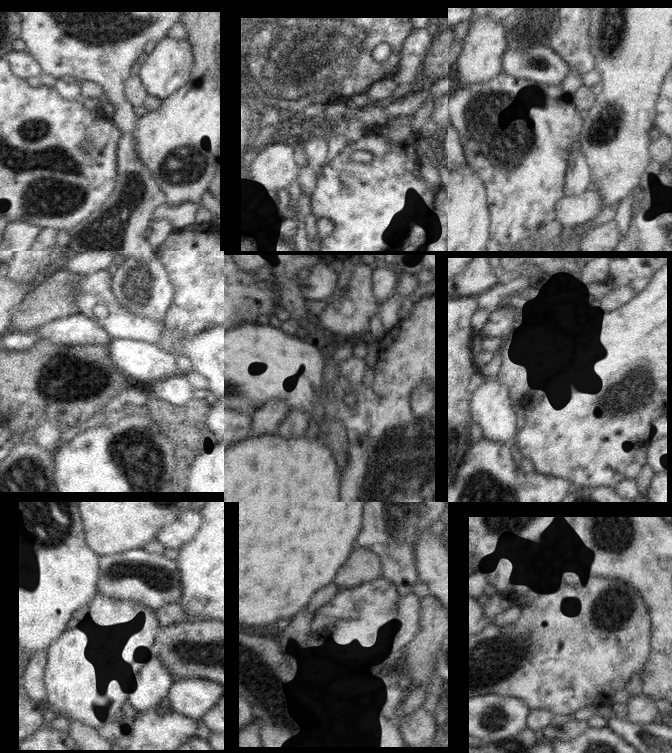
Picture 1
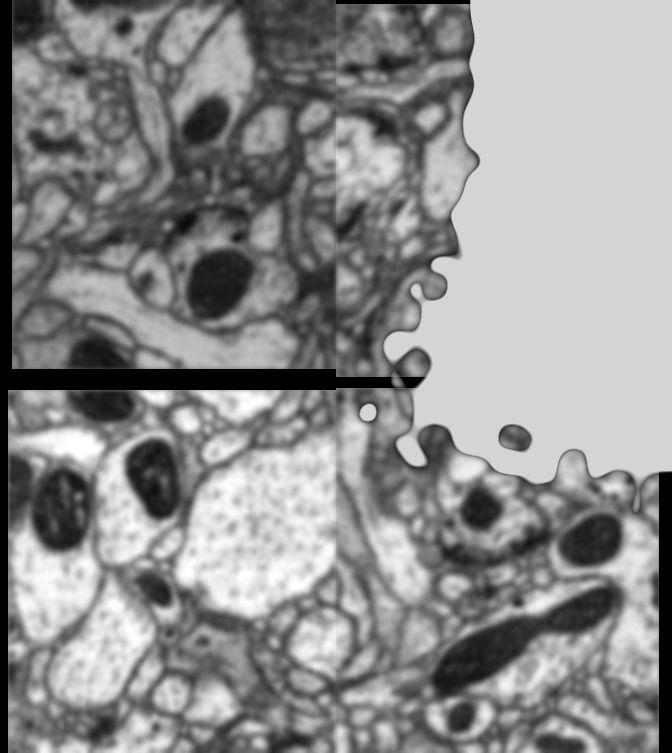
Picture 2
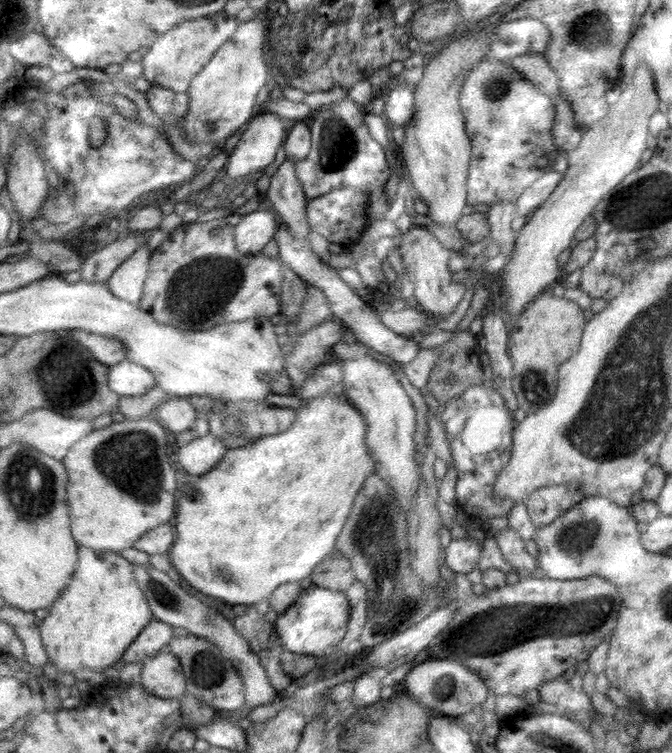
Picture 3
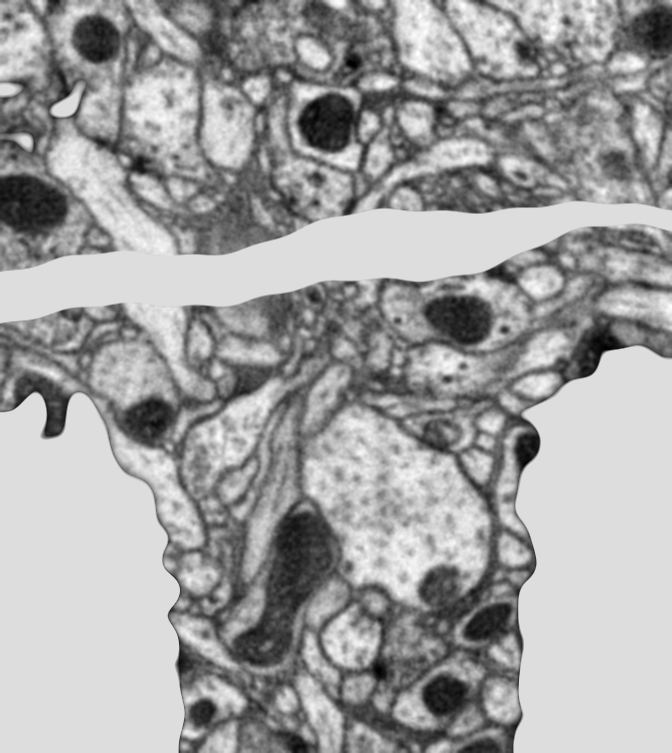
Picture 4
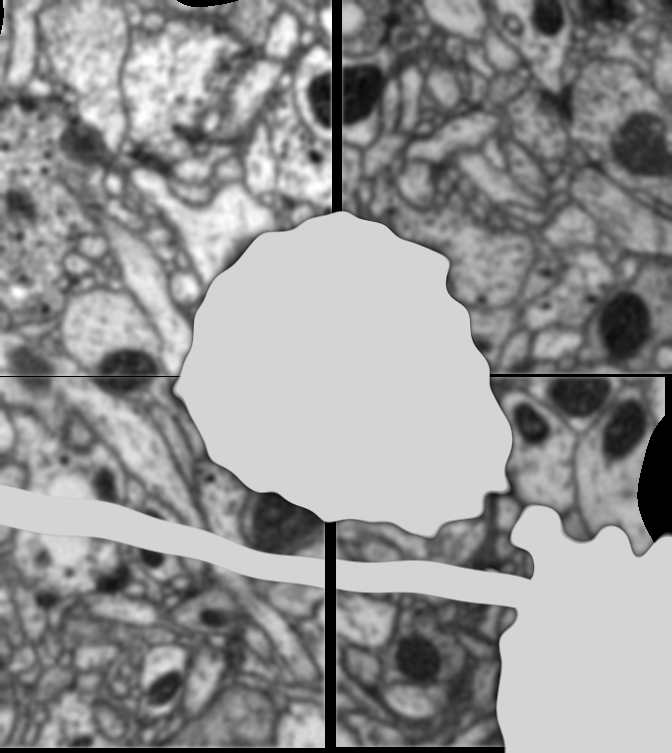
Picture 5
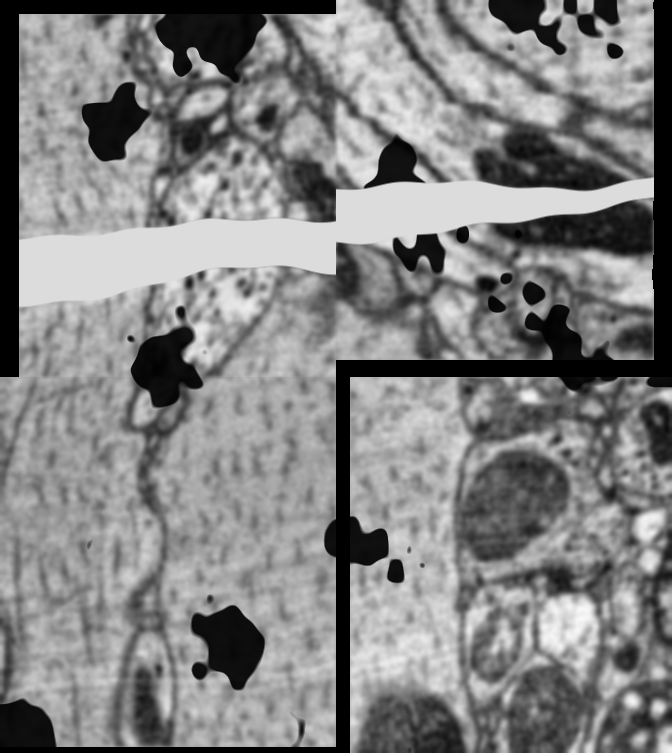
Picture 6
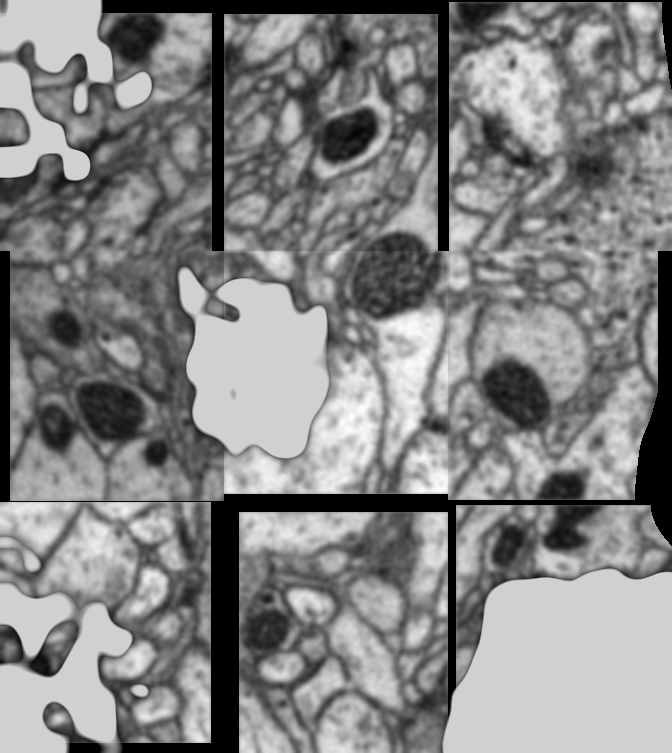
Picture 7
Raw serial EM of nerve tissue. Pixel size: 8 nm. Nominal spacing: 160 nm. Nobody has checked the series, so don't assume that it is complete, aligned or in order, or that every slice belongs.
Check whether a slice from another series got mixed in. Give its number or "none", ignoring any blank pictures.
6

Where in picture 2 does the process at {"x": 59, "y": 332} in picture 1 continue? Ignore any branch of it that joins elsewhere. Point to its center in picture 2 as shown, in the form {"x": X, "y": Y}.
{"x": 112, "y": 332}

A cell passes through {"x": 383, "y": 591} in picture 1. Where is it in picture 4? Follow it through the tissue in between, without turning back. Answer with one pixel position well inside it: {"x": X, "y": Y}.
{"x": 350, "y": 642}

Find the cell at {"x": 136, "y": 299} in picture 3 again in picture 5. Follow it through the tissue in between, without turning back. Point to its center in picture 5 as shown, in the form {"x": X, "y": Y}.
{"x": 573, "y": 227}

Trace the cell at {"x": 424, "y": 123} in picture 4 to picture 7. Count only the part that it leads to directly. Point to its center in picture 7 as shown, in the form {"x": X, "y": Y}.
{"x": 252, "y": 135}

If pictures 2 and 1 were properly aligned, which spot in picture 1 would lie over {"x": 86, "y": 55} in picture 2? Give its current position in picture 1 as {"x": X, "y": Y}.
{"x": 61, "y": 73}

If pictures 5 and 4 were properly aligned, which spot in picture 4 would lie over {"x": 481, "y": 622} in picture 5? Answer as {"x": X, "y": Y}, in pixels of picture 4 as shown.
{"x": 476, "y": 625}

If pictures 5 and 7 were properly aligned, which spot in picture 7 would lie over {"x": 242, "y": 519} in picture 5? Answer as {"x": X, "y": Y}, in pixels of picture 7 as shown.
{"x": 422, "y": 545}

